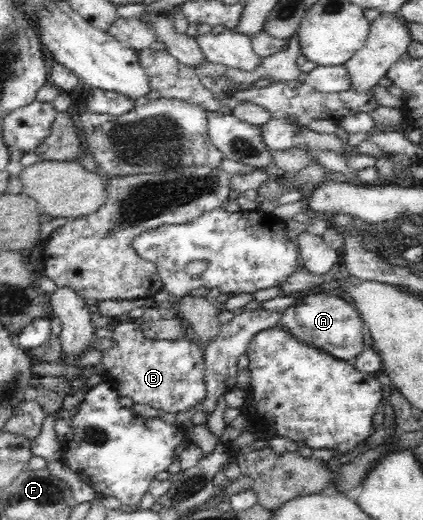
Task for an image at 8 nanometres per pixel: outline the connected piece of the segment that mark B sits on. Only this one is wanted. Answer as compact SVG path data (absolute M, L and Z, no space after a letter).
M121 320L112 330L112 346L102 352L102 364L109 379L109 385L119 397L131 398L135 404L146 404L164 412L186 412L197 407L206 396L204 353L201 345L180 336L172 340L152 340L141 329L140 321Z

